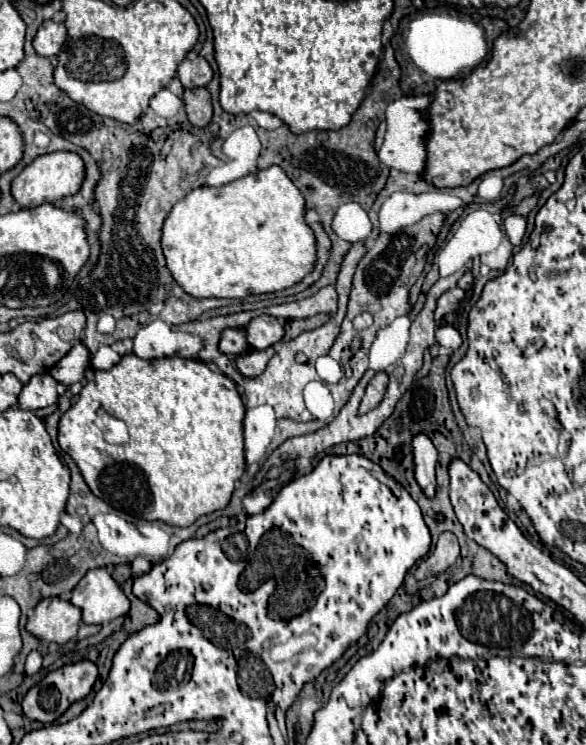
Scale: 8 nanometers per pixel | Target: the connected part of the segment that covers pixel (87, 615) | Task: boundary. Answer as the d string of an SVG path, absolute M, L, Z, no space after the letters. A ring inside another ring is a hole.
M106 567L88 571L72 591L70 603L82 611L82 623L88 625L104 625L130 609L130 601Z

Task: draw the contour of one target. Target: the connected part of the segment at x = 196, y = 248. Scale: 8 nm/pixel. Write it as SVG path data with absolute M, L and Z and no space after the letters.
M272 165L268 169L250 173L250 175L242 177L242 179L236 179L236 181L220 185L220 187L198 187L198 189L192 189L182 201L178 201L174 205L172 213L168 215L168 221L164 223L164 229L162 229L162 249L164 249L166 265L172 271L174 279L184 287L184 291L188 295L200 297L200 299L202 297L242 299L246 295L260 295L260 293L274 293L274 291L288 289L294 283L302 281L314 269L314 263L316 263L316 237L314 237L314 231L308 227L308 223L304 219L304 213L306 213L306 201L302 197L302 191L290 181L290 177L284 173L284 169L278 167L278 165Z

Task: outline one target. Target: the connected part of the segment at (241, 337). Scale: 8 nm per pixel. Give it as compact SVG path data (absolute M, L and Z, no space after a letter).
M226 329L226 331L222 331L220 351L226 353L226 355L230 355L230 357L238 357L244 351L248 351L246 333L242 329Z

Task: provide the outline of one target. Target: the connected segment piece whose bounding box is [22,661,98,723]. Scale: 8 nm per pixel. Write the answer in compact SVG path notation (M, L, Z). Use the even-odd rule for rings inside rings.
M80 661L76 665L66 665L62 669L56 669L52 673L48 673L38 685L34 685L22 701L22 711L28 719L32 721L40 721L40 723L54 723L74 701L84 699L90 691L92 685L98 677L98 669L94 663L90 661Z

